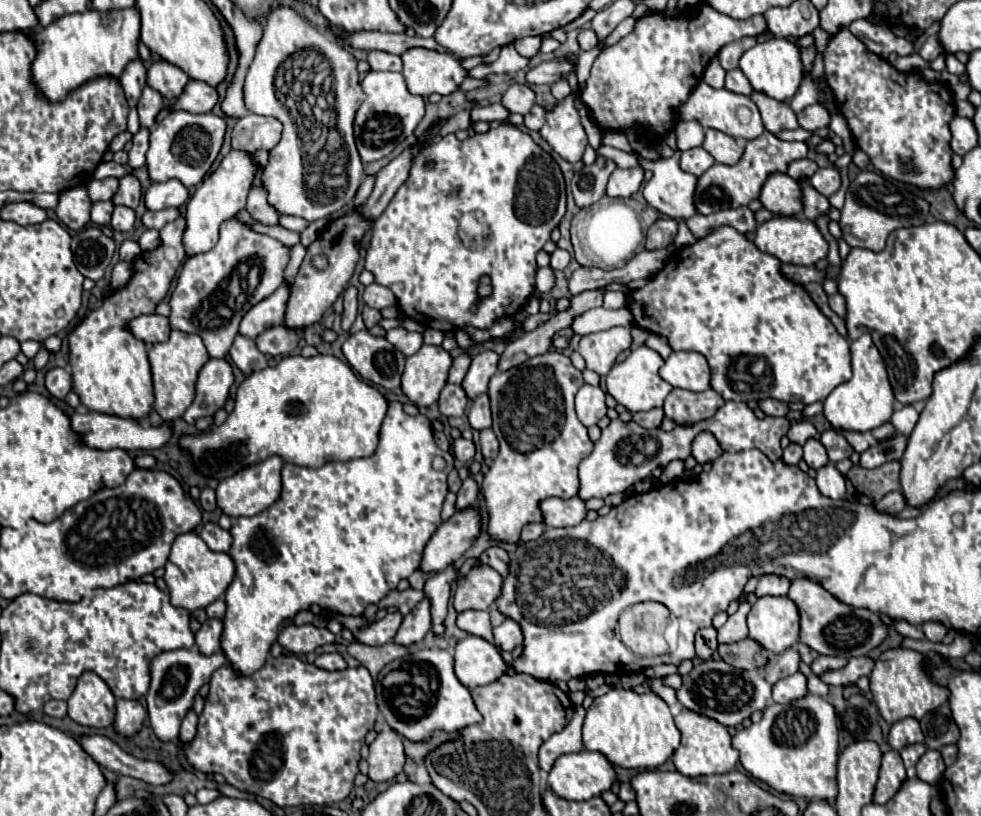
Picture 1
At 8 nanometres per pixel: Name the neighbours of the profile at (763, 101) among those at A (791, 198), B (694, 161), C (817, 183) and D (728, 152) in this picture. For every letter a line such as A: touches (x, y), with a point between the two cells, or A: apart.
A: apart
B: apart
C: apart
D: apart

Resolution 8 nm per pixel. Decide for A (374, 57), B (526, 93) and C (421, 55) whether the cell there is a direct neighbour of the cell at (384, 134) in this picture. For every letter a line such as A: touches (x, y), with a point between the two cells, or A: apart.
A: touches (386, 70)
B: apart
C: touches (408, 87)

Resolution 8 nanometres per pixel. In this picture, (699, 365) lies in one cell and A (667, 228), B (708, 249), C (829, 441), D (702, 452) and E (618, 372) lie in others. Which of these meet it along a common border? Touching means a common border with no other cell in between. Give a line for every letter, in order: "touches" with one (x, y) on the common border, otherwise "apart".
A: apart
B: touches (702, 356)
C: apart
D: apart
E: touches (663, 378)

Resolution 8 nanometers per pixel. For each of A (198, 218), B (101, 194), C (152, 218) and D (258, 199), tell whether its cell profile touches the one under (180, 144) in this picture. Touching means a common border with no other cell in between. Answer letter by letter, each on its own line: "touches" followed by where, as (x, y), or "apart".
A: touches (201, 182)
B: apart
C: apart
D: apart

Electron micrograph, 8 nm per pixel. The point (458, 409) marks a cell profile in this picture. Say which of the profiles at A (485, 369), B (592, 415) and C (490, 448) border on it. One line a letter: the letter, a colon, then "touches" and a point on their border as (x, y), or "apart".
A: touches (465, 392)
B: apart
C: apart

